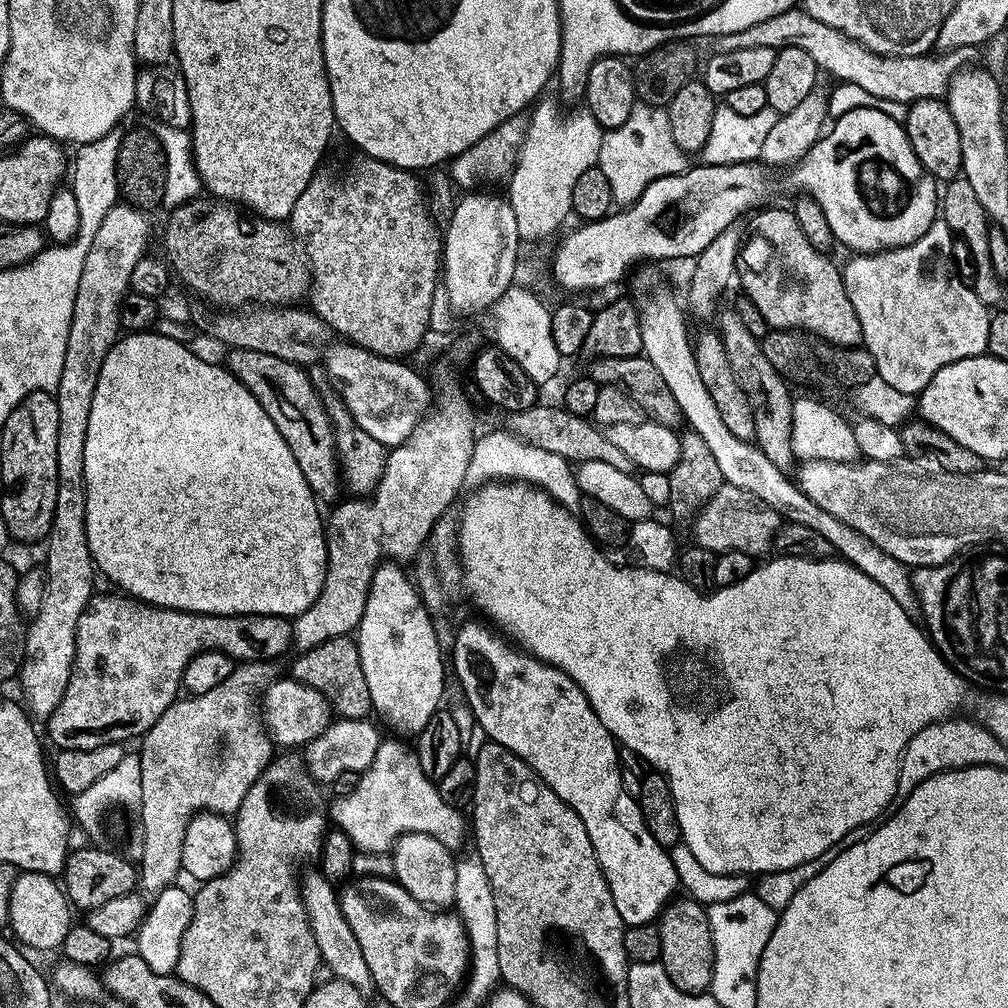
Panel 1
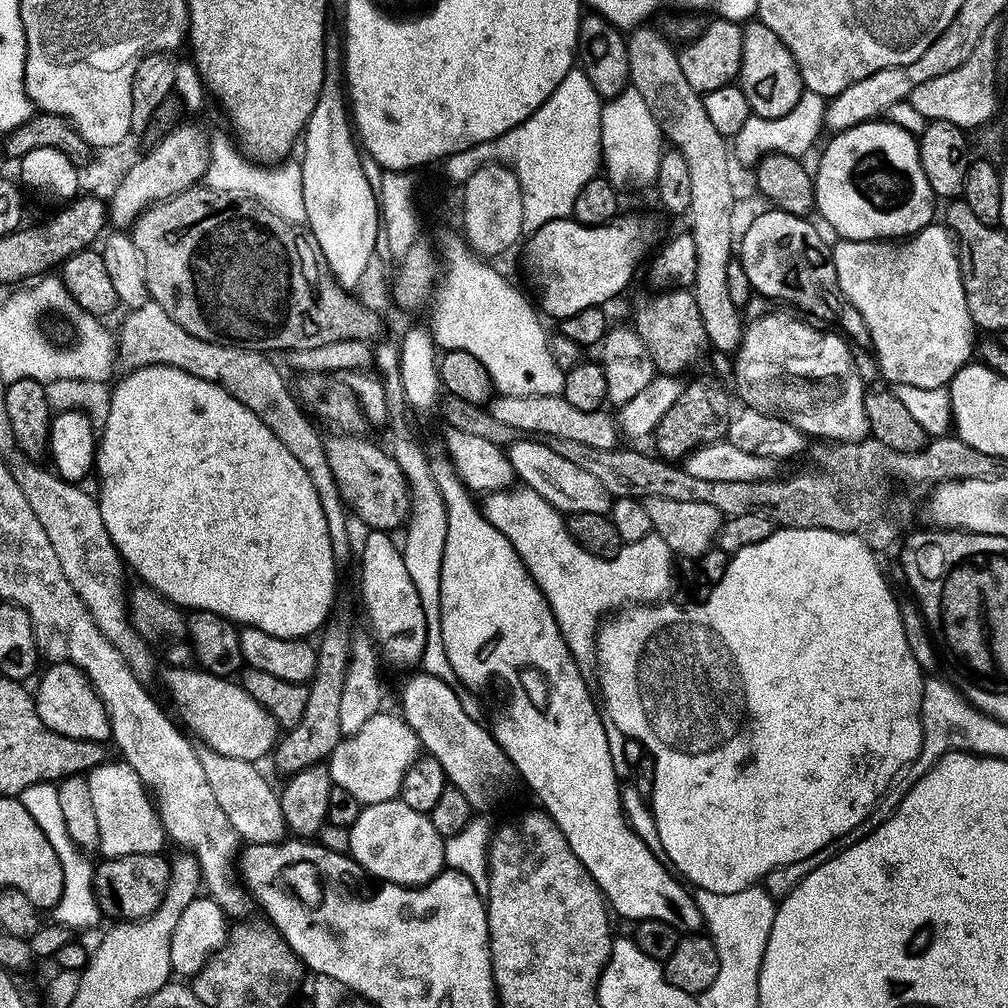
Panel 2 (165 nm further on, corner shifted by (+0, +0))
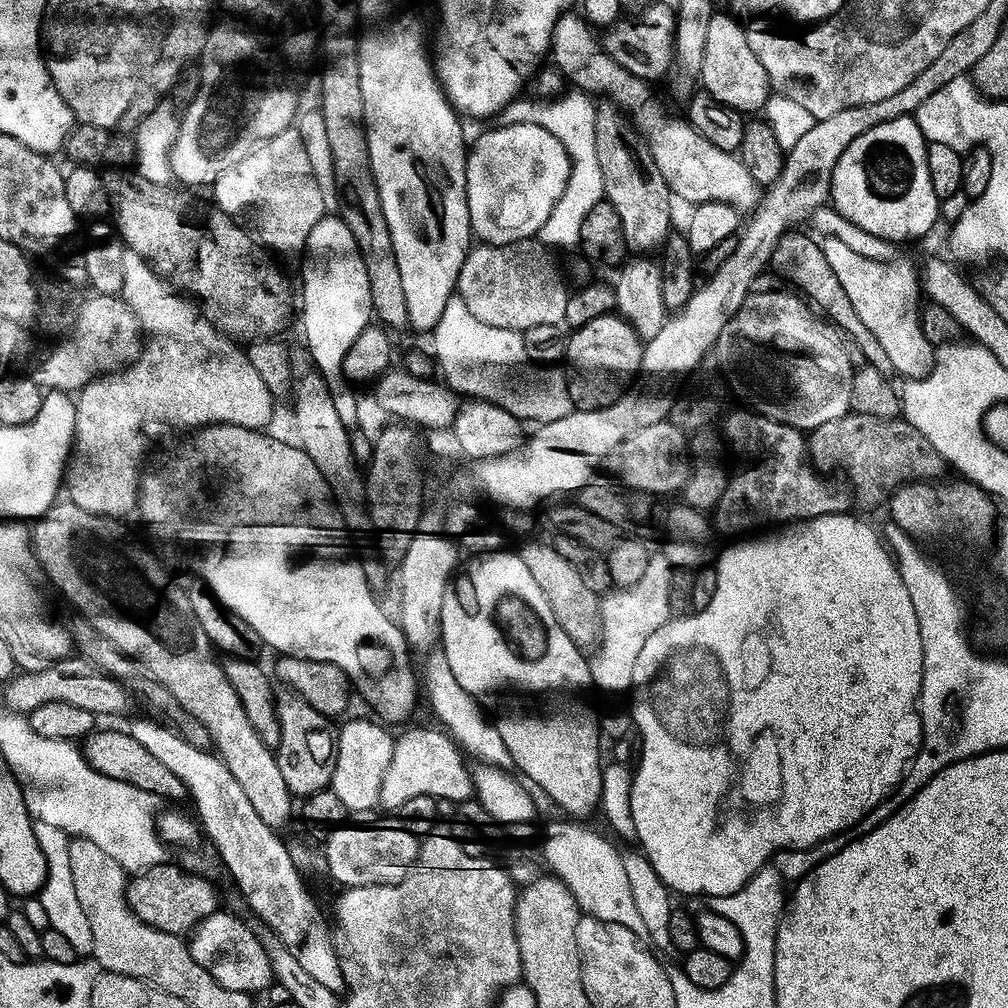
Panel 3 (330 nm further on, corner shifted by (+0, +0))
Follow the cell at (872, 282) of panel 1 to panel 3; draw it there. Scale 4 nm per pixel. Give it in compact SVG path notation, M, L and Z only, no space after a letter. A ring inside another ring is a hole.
M823 237L822 247L826 254L826 262L830 262L830 270L842 282L842 290L846 290L846 298L854 306L858 318L862 318L866 330L878 338L882 350L892 363L891 371L901 372L904 378L919 378L928 375L934 363L934 346L926 338L920 325L922 311L922 276L908 260L875 260L866 258L855 247L845 246L838 238Z

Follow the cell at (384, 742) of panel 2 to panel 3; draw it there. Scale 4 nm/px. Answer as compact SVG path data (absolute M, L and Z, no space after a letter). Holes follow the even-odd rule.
M416 728L393 743L390 766L386 766L380 787L380 804L383 807L398 810L402 802L416 798L418 794L451 802L473 799L472 773L469 765L464 765L465 755L447 732L436 728Z

